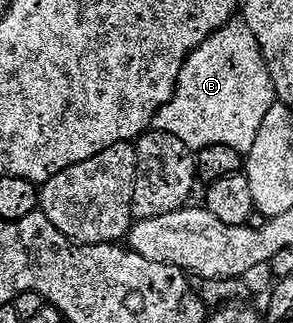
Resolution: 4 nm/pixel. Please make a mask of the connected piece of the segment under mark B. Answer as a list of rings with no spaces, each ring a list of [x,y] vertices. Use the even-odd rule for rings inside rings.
[[[232,20],[228,22],[227,25],[222,26],[213,36],[206,38],[206,40],[187,57],[185,64],[181,68],[181,76],[175,89],[175,95],[169,100],[169,104],[165,104],[159,109],[153,126],[154,129],[160,130],[161,132],[169,132],[169,136],[177,136],[179,140],[186,143],[187,146],[190,146],[191,149],[196,152],[205,149],[207,146],[228,145],[229,148],[233,148],[237,153],[245,156],[251,151],[253,144],[257,140],[257,132],[261,128],[261,120],[265,120],[269,108],[276,105],[276,102],[277,95],[275,86],[271,82],[271,73],[267,67],[267,62],[263,58],[263,49],[257,44],[257,36],[253,36],[253,32],[247,27],[246,22],[242,20]]]

